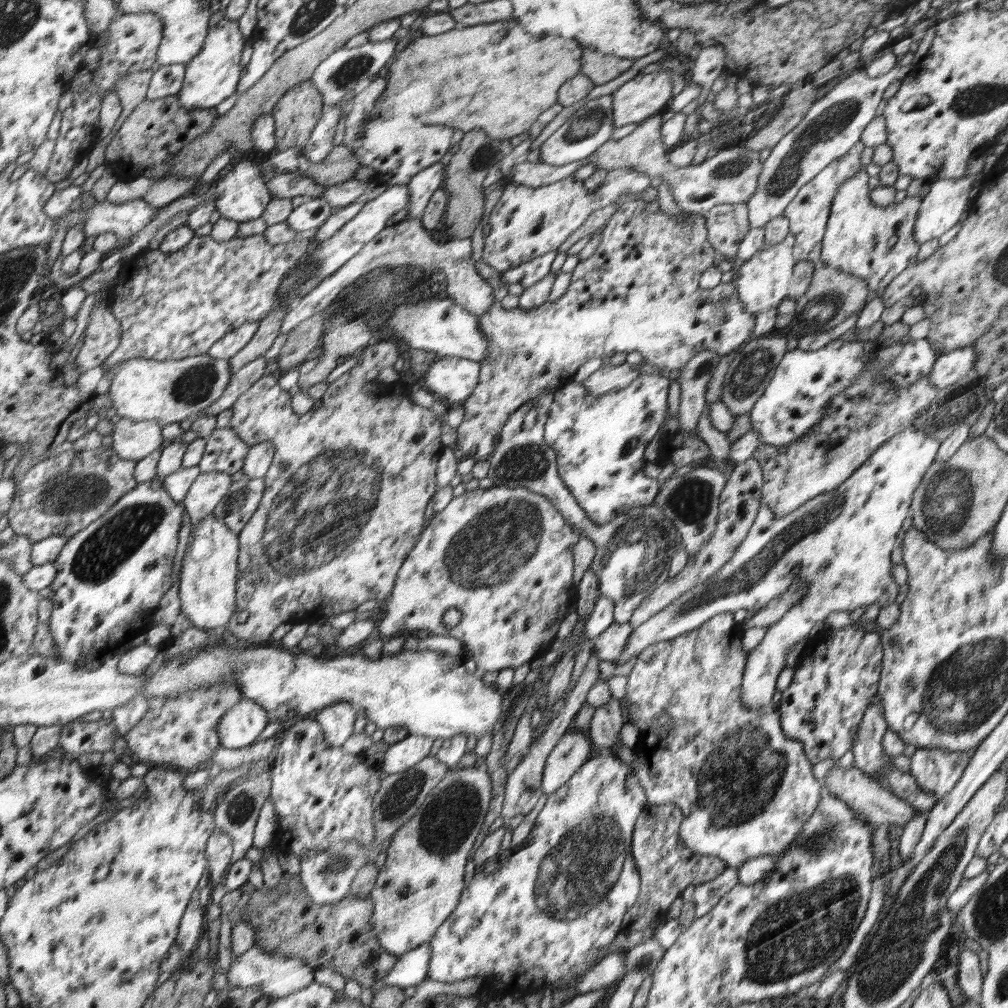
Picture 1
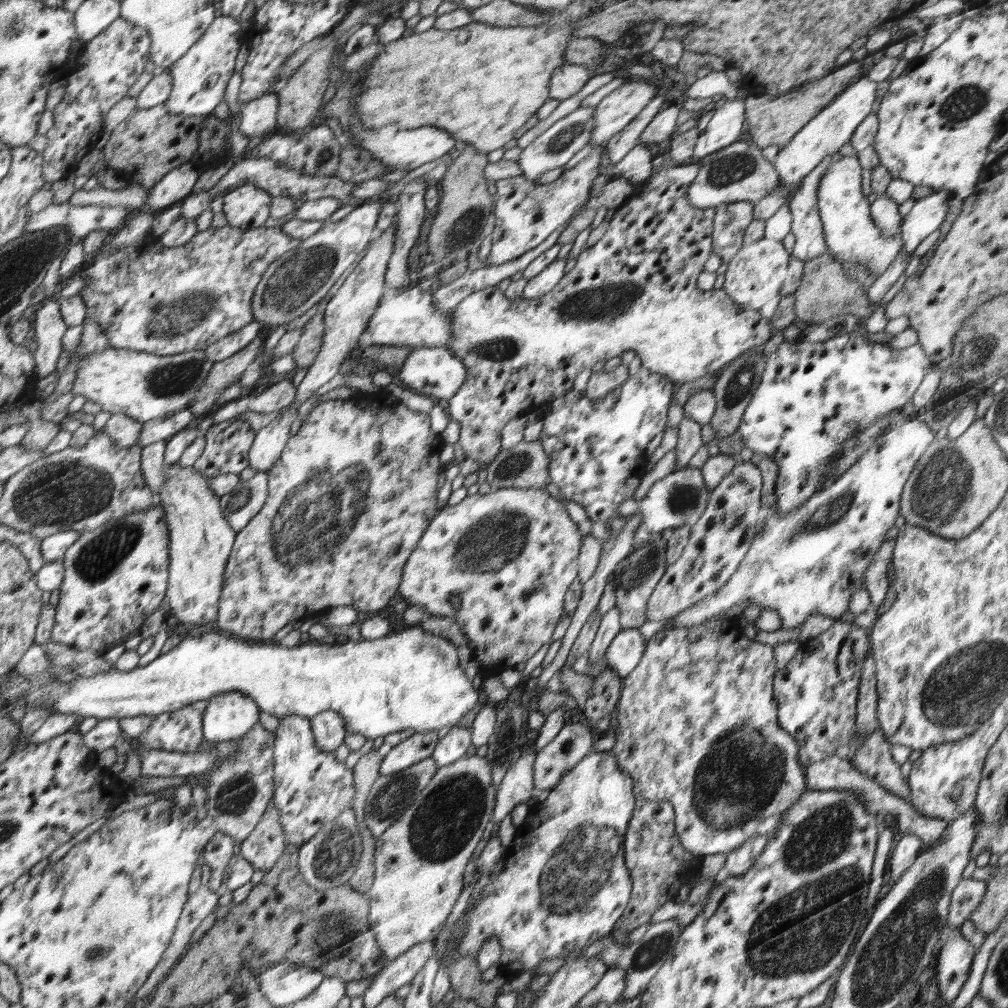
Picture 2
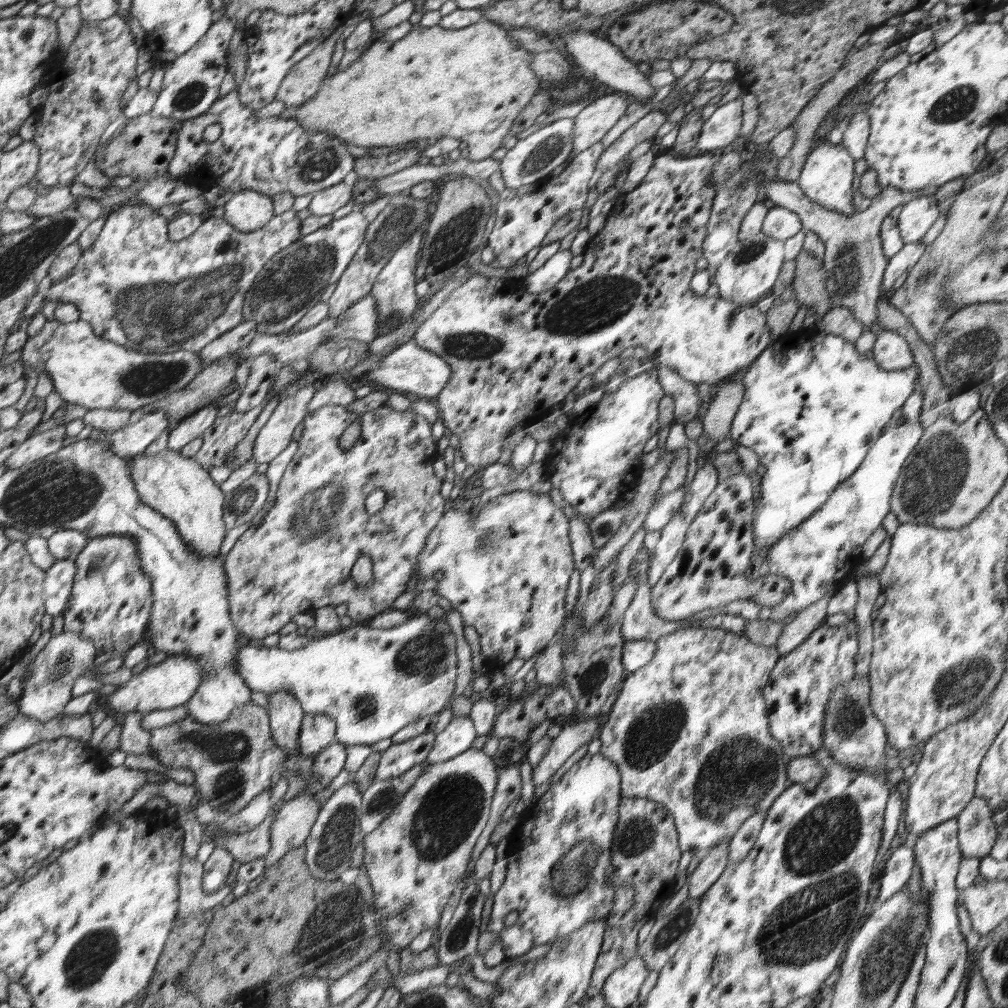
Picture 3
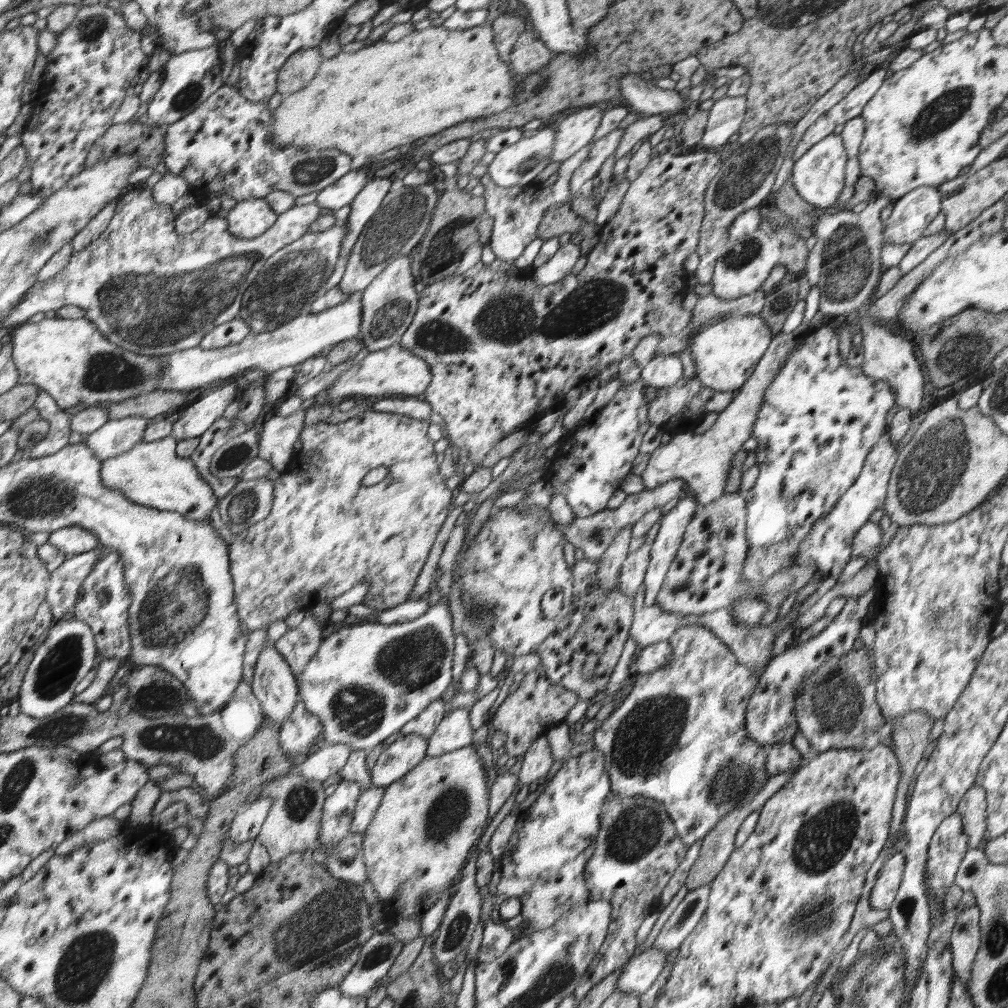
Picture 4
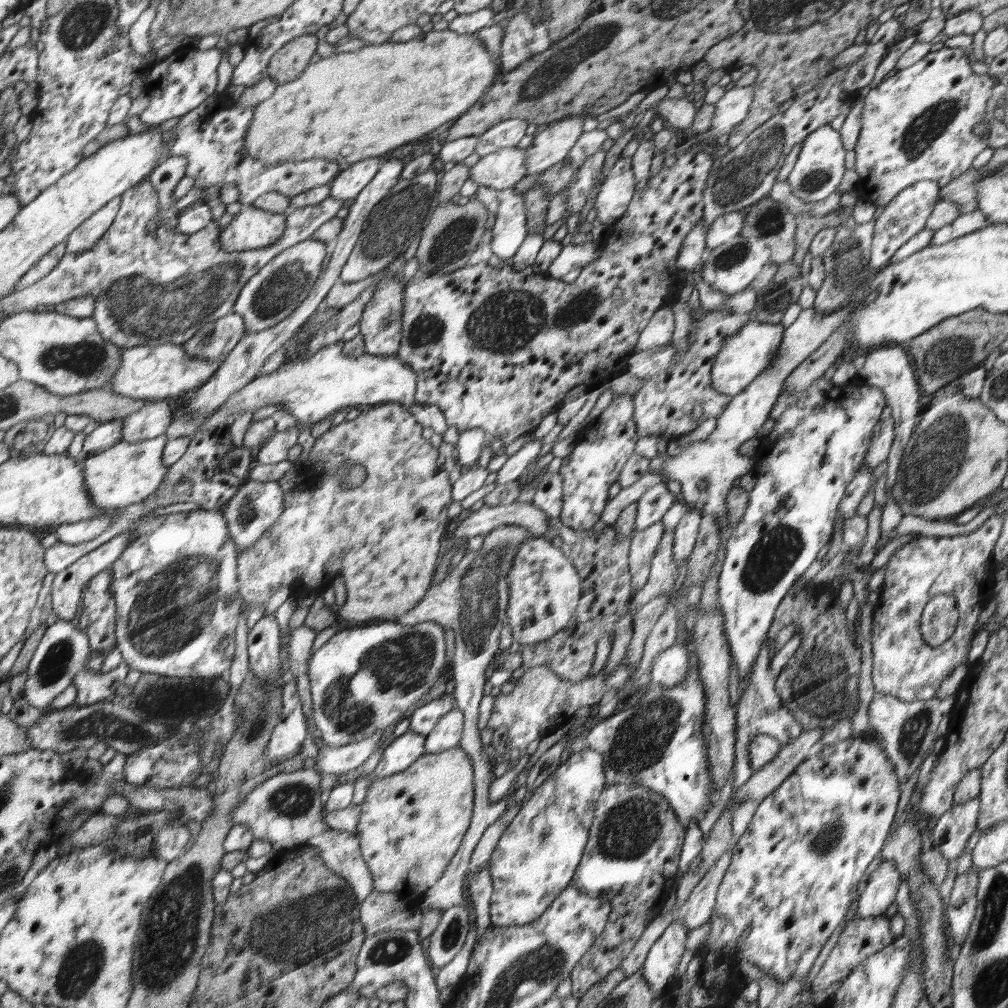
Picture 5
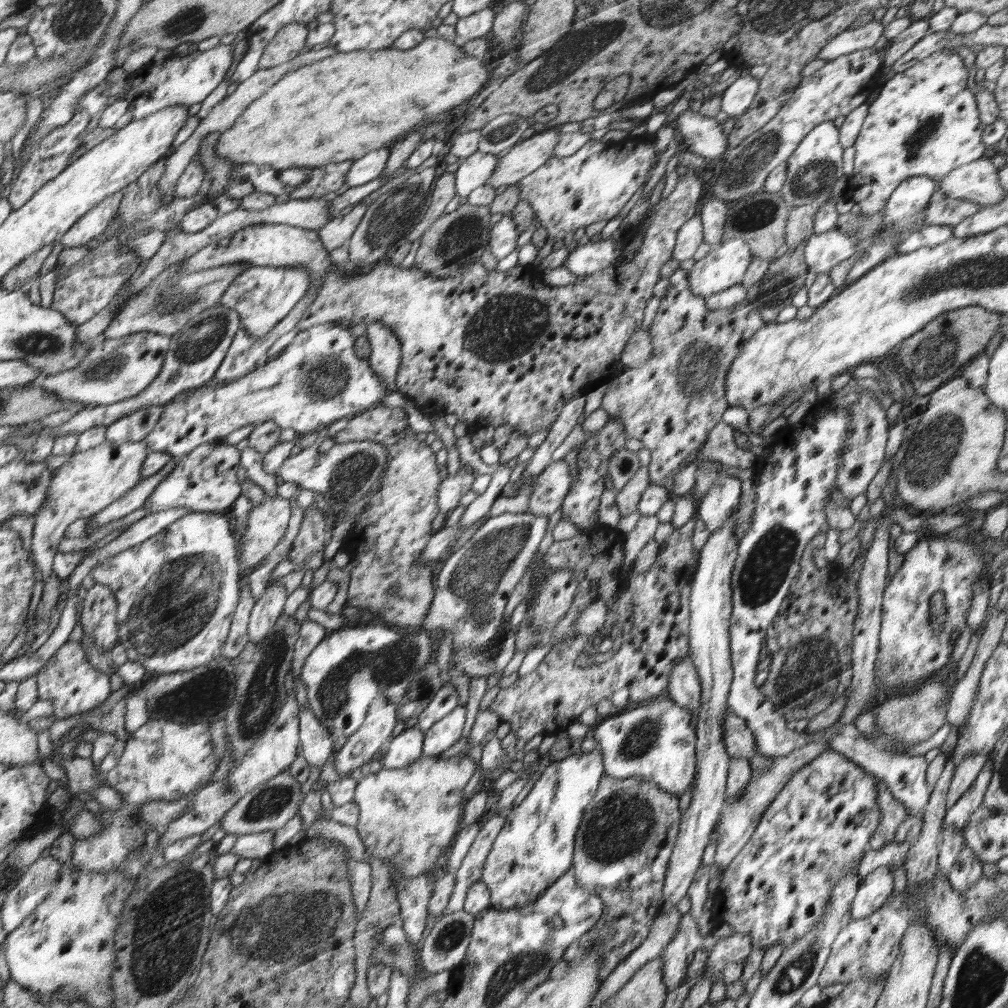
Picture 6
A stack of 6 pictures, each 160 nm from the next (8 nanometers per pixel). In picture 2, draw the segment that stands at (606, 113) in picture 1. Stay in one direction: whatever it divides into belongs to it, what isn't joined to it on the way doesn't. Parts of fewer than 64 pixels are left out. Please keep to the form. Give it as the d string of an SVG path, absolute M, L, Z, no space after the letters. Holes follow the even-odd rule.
M578 107L569 116L558 120L546 132L540 134L530 146L522 149L517 160L518 166L521 168L521 172L523 172L521 175L529 181L534 181L549 170L560 167L566 168L574 153L590 144L594 111L595 107Z

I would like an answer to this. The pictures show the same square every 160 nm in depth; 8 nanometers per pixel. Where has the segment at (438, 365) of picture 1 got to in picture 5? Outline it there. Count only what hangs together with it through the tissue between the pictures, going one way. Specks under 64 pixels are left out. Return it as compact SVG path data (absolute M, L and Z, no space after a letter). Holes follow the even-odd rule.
M340 340L334 344L328 344L328 346L322 346L320 352L312 354L308 360L303 357L305 349L300 353L291 353L281 368L274 374L268 374L268 376L259 376L245 389L240 389L235 396L231 396L226 400L226 404L216 410L216 414L212 414L210 418L206 418L206 422L201 425L192 422L192 418L188 414L180 414L180 416L174 417L174 422L170 422L170 426L163 432L168 440L174 440L177 438L194 438L199 432L207 432L212 436L220 436L223 429L228 428L228 417L233 414L238 414L239 411L251 411L253 414L258 410L264 409L269 405L282 405L286 413L292 415L299 427L314 426L320 420L324 420L326 416L334 414L336 410L342 411L342 408L364 408L364 402L366 404L378 404L380 400L384 400L386 403L396 402L406 408L412 407L416 404L416 391L418 382L418 372L414 371L414 368L410 367L410 364L405 360L398 358L397 355L390 355L390 357L380 357L377 355L367 354L356 358L352 358L349 355L344 354L344 341Z

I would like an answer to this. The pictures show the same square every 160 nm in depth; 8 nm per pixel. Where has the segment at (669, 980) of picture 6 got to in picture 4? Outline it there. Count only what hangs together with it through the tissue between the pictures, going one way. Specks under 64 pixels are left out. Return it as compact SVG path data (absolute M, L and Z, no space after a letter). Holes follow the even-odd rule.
M649 948L636 954L636 957L622 968L615 991L626 991L640 996L656 982L656 978L666 965L667 958L668 956L658 948Z

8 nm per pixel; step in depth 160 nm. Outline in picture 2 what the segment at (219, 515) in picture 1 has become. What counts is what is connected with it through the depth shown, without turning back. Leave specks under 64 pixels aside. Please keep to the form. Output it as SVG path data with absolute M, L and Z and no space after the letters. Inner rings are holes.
M257 472L250 480L241 481L228 494L221 496L221 509L235 531L241 531L260 512L269 498L269 475Z

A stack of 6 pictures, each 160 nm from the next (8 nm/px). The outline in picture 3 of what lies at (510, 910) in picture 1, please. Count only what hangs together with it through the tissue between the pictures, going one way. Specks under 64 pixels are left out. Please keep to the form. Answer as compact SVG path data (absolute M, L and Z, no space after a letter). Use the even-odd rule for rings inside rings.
M596 753L594 755L585 755L581 760L576 762L572 767L554 784L551 785L540 799L532 804L529 808L525 809L521 816L516 818L515 823L525 824L526 822L534 822L534 840L532 844L526 842L526 846L522 848L521 842L514 842L510 838L508 845L508 866L506 866L506 878L504 884L496 895L494 896L494 904L488 922L487 930L495 936L501 937L501 944L504 948L504 954L506 959L512 959L514 957L520 957L528 953L534 946L540 946L540 944L548 944L552 941L561 940L562 937L569 936L570 933L576 932L576 930L586 926L590 921L597 921L598 919L606 920L608 912L614 904L614 890L608 883L607 875L605 871L612 864L610 848L612 848L612 840L614 840L614 828L618 824L618 818L621 817L620 802L622 798L622 774L618 769L616 762L613 759L606 758L605 755ZM510 912L518 912L518 919L515 924L511 926L506 925L506 916Z

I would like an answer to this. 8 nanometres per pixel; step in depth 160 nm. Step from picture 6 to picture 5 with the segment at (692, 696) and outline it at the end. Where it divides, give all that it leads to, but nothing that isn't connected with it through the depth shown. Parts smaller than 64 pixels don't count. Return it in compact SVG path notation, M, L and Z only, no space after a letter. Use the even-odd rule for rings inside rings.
M674 644L664 650L652 663L650 682L657 686L676 686L687 677L689 656L686 647Z

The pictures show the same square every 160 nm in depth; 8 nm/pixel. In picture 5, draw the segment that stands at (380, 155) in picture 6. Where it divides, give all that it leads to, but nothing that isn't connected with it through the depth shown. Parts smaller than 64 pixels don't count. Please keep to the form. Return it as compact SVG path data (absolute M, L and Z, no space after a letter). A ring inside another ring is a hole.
M372 157L347 166L331 180L330 196L340 200L356 198L378 172L382 158Z

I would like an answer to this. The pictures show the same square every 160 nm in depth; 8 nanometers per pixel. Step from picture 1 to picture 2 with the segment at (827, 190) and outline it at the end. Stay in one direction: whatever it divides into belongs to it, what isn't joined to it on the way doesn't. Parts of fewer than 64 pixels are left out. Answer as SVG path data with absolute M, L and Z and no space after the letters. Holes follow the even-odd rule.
M834 153L830 156L825 156L813 172L805 176L801 180L801 184L792 192L787 205L792 215L791 232L796 238L793 249L792 258L797 258L803 261L812 260L817 256L821 256L828 252L828 243L825 241L825 234L823 233L823 224L817 207L816 191L824 173L828 173L828 166L841 160L842 155Z

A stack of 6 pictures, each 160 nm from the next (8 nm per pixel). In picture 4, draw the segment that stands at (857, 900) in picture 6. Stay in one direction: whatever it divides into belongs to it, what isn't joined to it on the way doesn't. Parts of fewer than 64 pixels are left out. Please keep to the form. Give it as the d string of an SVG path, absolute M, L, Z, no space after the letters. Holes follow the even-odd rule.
M905 851L888 858L877 874L876 882L870 892L870 906L876 910L886 910L897 896L905 870Z

